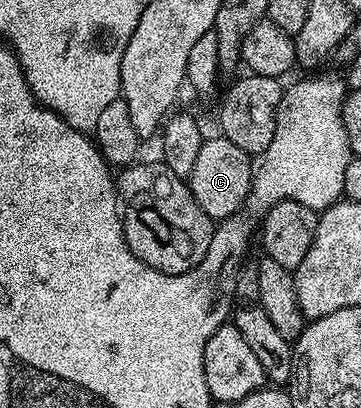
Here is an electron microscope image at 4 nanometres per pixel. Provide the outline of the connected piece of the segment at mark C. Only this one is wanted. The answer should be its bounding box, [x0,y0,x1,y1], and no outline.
[187,137,255,221]

